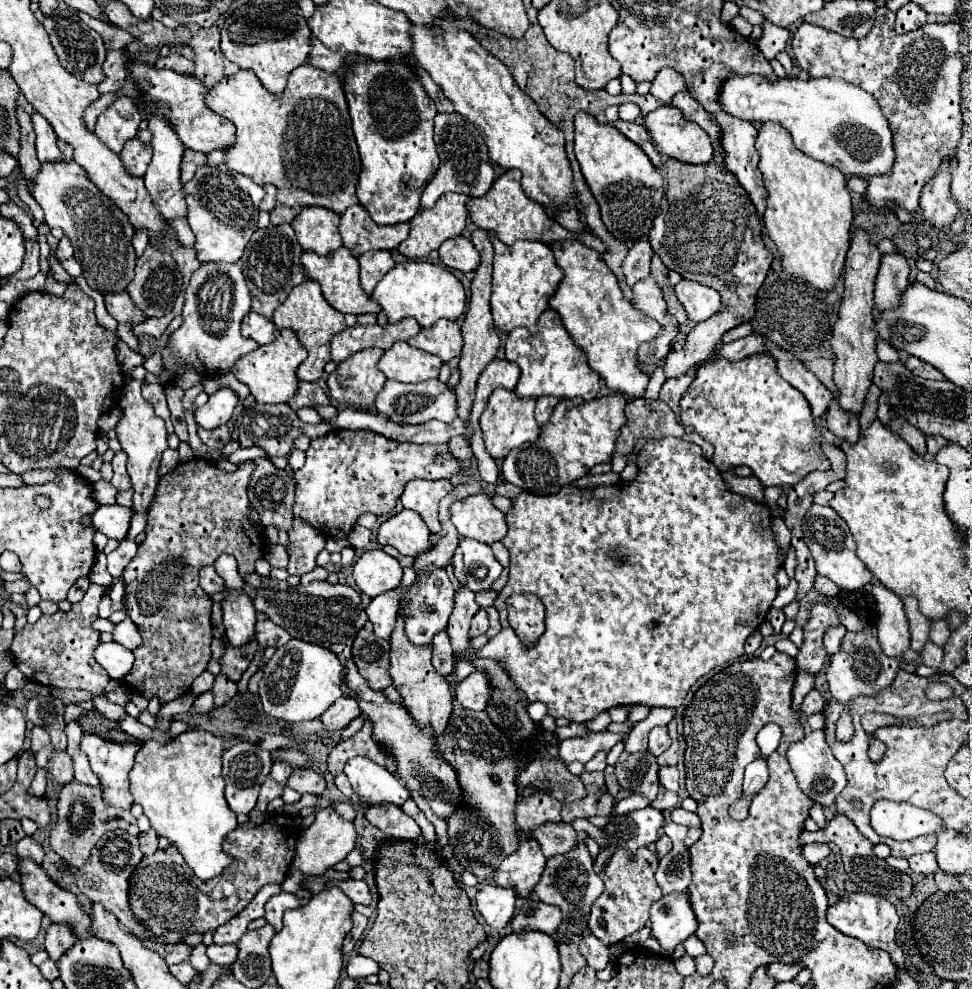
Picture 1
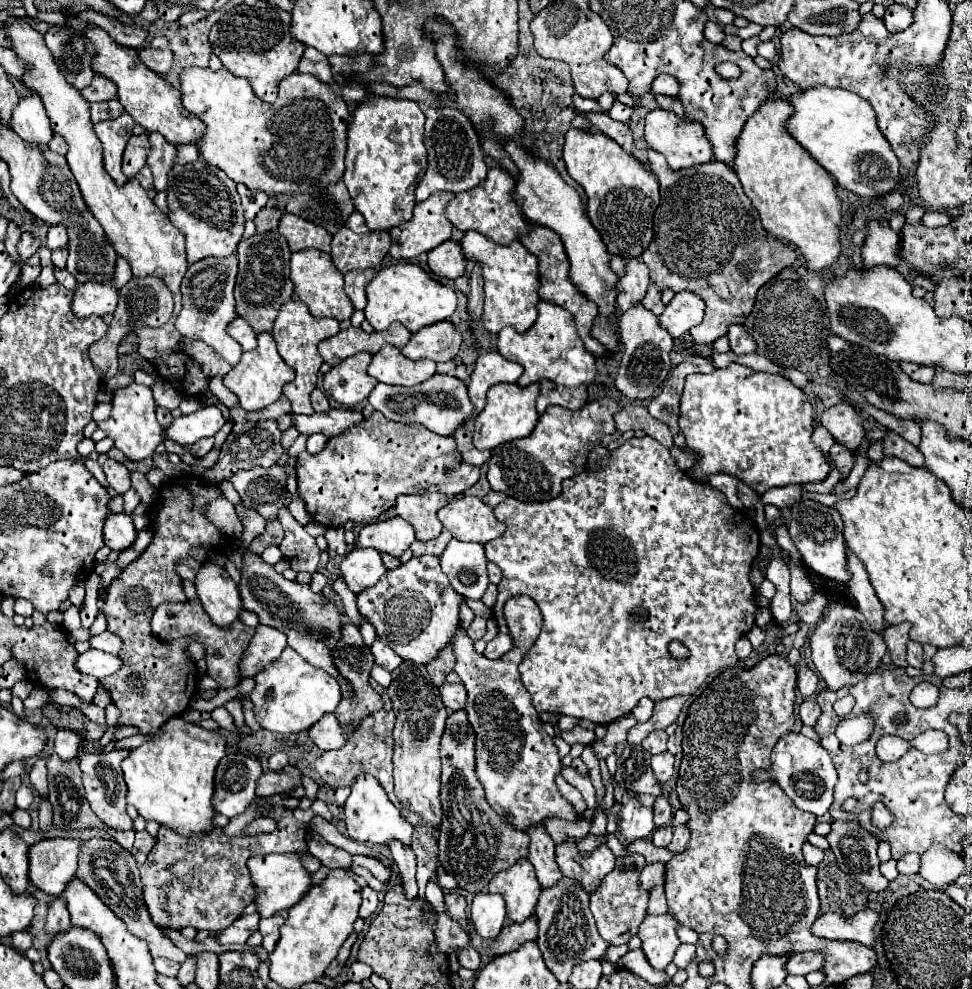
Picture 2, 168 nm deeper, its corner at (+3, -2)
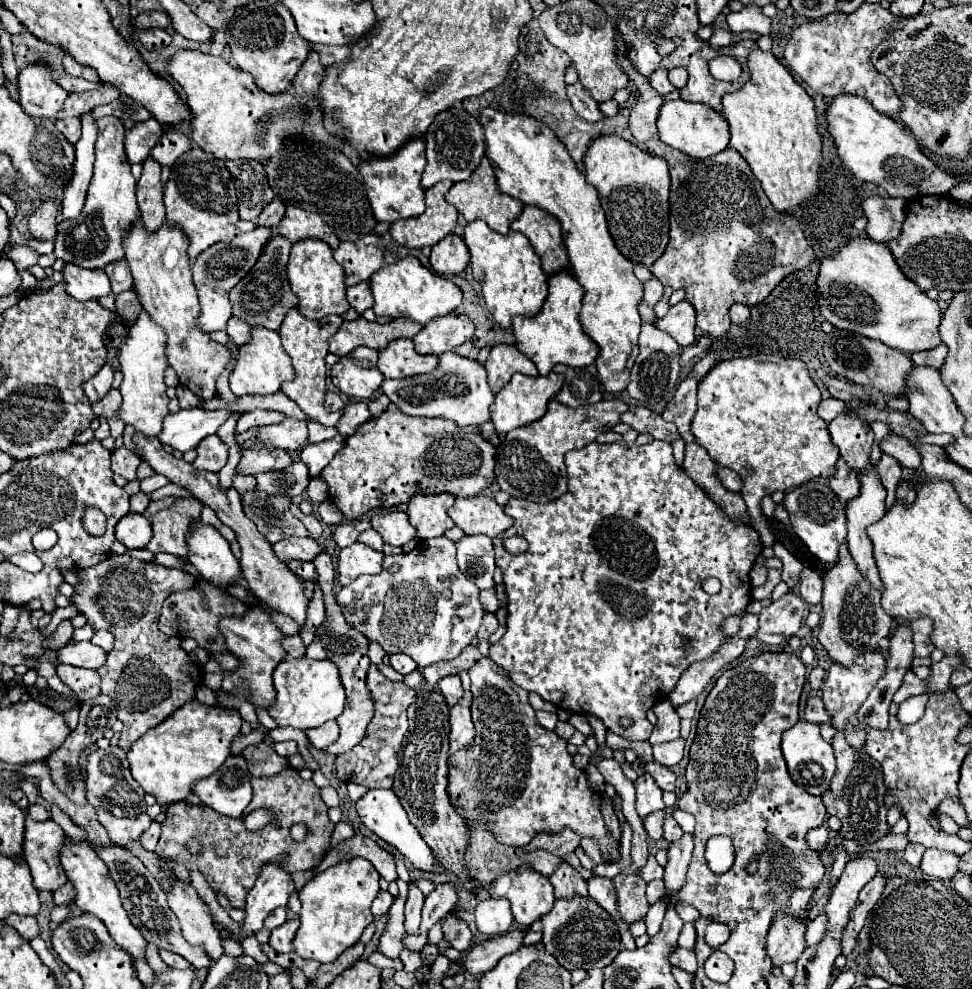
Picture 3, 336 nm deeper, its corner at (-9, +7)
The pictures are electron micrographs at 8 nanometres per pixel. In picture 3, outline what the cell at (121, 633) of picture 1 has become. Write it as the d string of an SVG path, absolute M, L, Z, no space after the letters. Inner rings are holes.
M96 630L94 638L90 640L92 644L98 644L100 648L104 648L106 652L110 652L114 648L114 634L110 630Z

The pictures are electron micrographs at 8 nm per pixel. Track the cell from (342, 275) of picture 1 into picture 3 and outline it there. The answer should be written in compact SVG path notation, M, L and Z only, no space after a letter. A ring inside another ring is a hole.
M306 238L292 246L290 260L288 260L288 278L294 294L298 296L298 308L306 318L320 320L328 314L346 314L350 310L348 298L346 298L346 284L344 284L344 270L342 266L332 258L332 248L318 240L318 238Z

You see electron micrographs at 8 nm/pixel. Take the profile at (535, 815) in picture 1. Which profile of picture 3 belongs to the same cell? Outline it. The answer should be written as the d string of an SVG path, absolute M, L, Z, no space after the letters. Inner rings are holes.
M562 860L556 868L554 874L550 874L550 882L554 886L554 894L556 898L570 898L570 896L584 896L586 894L586 882L580 876L580 872L568 864L566 860Z

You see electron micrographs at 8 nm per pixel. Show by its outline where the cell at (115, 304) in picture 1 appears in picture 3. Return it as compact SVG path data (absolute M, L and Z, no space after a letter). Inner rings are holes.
M66 264L64 282L68 294L80 302L98 300L100 296L112 294L112 286L104 270L86 270L74 264Z

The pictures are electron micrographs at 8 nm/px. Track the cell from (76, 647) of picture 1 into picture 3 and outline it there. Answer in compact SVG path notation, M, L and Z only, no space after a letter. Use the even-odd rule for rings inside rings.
M60 664L56 670L60 680L78 694L80 702L92 700L100 694L100 674L96 670L84 670L68 664Z

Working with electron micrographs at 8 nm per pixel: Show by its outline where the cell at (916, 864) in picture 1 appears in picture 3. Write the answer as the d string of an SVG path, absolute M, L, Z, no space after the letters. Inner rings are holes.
M908 844L904 850L904 860L914 867L919 867L924 851L921 844Z

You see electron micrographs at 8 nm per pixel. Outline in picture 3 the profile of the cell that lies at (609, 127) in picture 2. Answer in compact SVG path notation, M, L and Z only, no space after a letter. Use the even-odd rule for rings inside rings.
M580 82L568 86L568 98L570 98L576 114L582 116L584 120L590 120L590 122L606 120L606 116L600 110L600 104L588 94L588 90L584 90L584 86Z

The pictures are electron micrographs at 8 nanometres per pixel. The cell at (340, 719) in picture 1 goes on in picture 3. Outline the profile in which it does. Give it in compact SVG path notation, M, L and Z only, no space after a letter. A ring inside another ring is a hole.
M328 720L328 722L324 722L324 724L318 726L318 728L306 730L306 736L308 736L308 740L310 740L312 746L316 746L316 748L326 748L326 746L330 746L330 744L334 744L334 742L338 740L338 736L340 736L340 726L338 726L336 720Z

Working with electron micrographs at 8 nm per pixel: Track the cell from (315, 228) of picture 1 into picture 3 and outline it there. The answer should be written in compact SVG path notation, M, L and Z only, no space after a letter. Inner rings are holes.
M288 206L282 222L278 224L278 232L290 238L290 242L300 242L304 238L318 238L328 242L332 248L338 246L338 238L334 230L318 216L298 206Z

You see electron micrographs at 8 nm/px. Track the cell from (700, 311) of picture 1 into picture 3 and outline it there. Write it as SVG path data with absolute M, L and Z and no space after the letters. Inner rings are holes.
M682 300L674 306L670 306L668 314L664 318L658 318L656 324L660 330L672 334L672 338L680 346L688 346L696 340L694 330L696 330L696 310L688 300Z

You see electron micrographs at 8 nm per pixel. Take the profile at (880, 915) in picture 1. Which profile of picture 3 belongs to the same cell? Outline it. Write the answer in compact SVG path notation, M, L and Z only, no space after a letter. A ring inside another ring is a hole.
M820 912L814 920L808 922L808 928L806 928L806 942L808 942L808 946L814 946L816 942L820 942L826 936L826 928L828 928L826 912Z

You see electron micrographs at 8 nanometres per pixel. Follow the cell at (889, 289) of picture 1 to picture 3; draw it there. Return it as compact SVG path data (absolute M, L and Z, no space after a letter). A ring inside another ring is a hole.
M870 196L864 200L862 208L868 218L866 234L874 242L888 244L890 240L900 236L902 224L906 220L906 200L902 198L884 198L884 196Z

